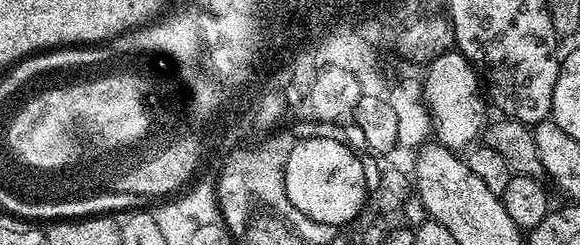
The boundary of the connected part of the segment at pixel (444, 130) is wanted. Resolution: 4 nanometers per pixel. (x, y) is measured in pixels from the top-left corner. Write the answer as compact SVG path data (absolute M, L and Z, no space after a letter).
M455 48L433 59L425 71L427 75L423 74L421 79L424 100L431 114L434 137L440 146L447 146L451 151L466 151L482 135L489 122L489 117L487 118L489 102L481 85L479 71Z

